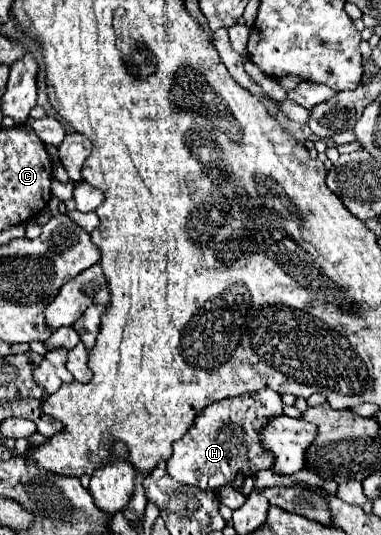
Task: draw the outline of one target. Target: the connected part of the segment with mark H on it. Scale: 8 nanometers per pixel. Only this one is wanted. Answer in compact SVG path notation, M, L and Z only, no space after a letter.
M263 389L261 393L245 393L241 397L225 397L225 401L215 401L213 405L209 405L201 411L201 415L195 419L193 427L187 431L187 435L173 445L173 455L167 461L169 475L179 483L193 485L197 489L215 489L219 485L233 483L237 473L243 473L245 479L247 479L261 469L271 469L273 459L267 451L261 449L259 429L273 415L281 415L281 413L283 413L281 397L279 397L279 393L273 393L271 389Z

